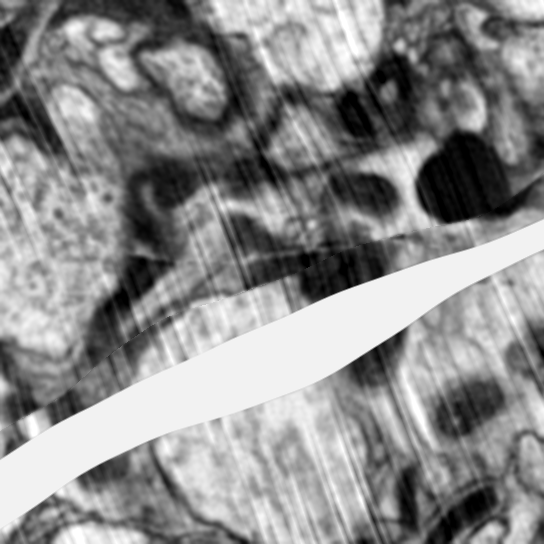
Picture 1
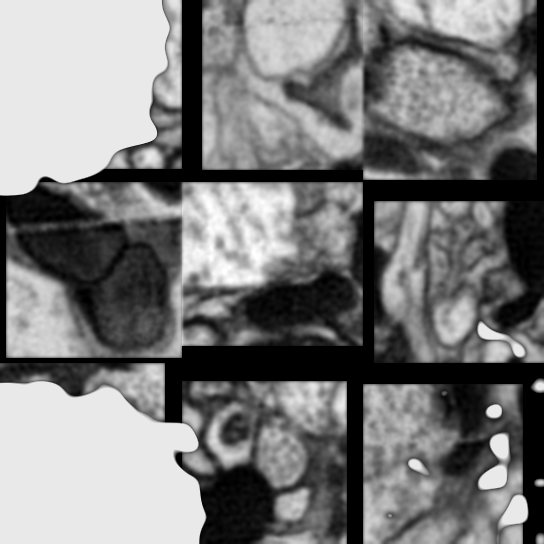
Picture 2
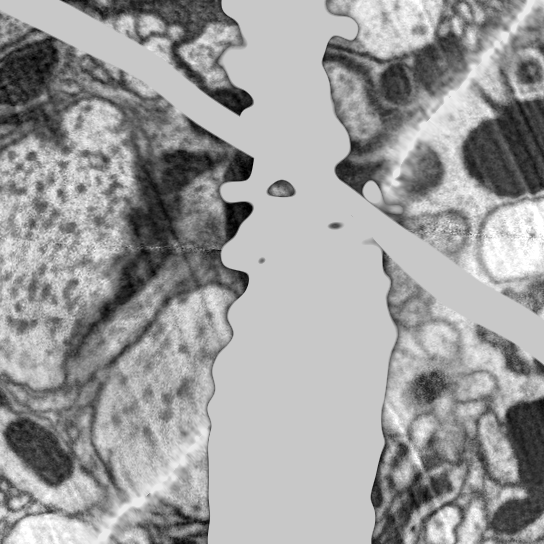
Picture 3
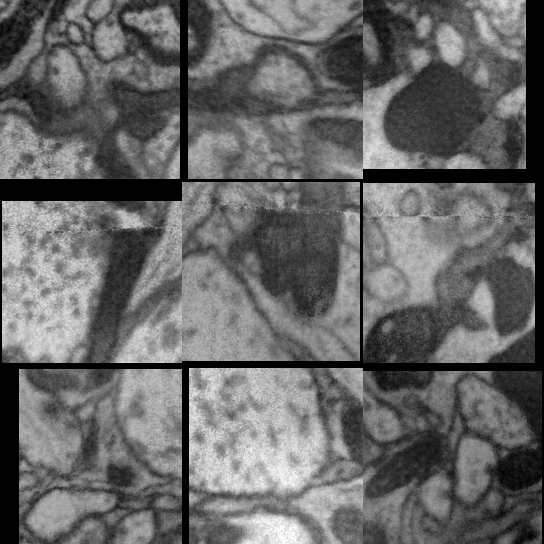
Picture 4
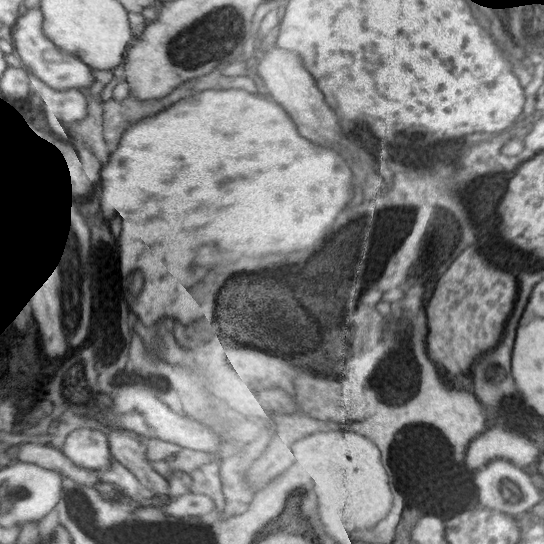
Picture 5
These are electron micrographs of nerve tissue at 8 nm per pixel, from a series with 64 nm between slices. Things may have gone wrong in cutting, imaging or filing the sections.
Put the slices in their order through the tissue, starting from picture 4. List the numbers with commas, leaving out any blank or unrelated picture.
4, 1, 3, 5, 2

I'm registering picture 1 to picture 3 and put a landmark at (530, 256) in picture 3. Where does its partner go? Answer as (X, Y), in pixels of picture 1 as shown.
(531, 307)

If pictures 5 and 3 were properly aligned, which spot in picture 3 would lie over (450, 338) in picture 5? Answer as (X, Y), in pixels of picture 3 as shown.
(357, 127)

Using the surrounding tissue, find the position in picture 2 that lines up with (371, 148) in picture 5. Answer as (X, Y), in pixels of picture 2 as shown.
(468, 452)

